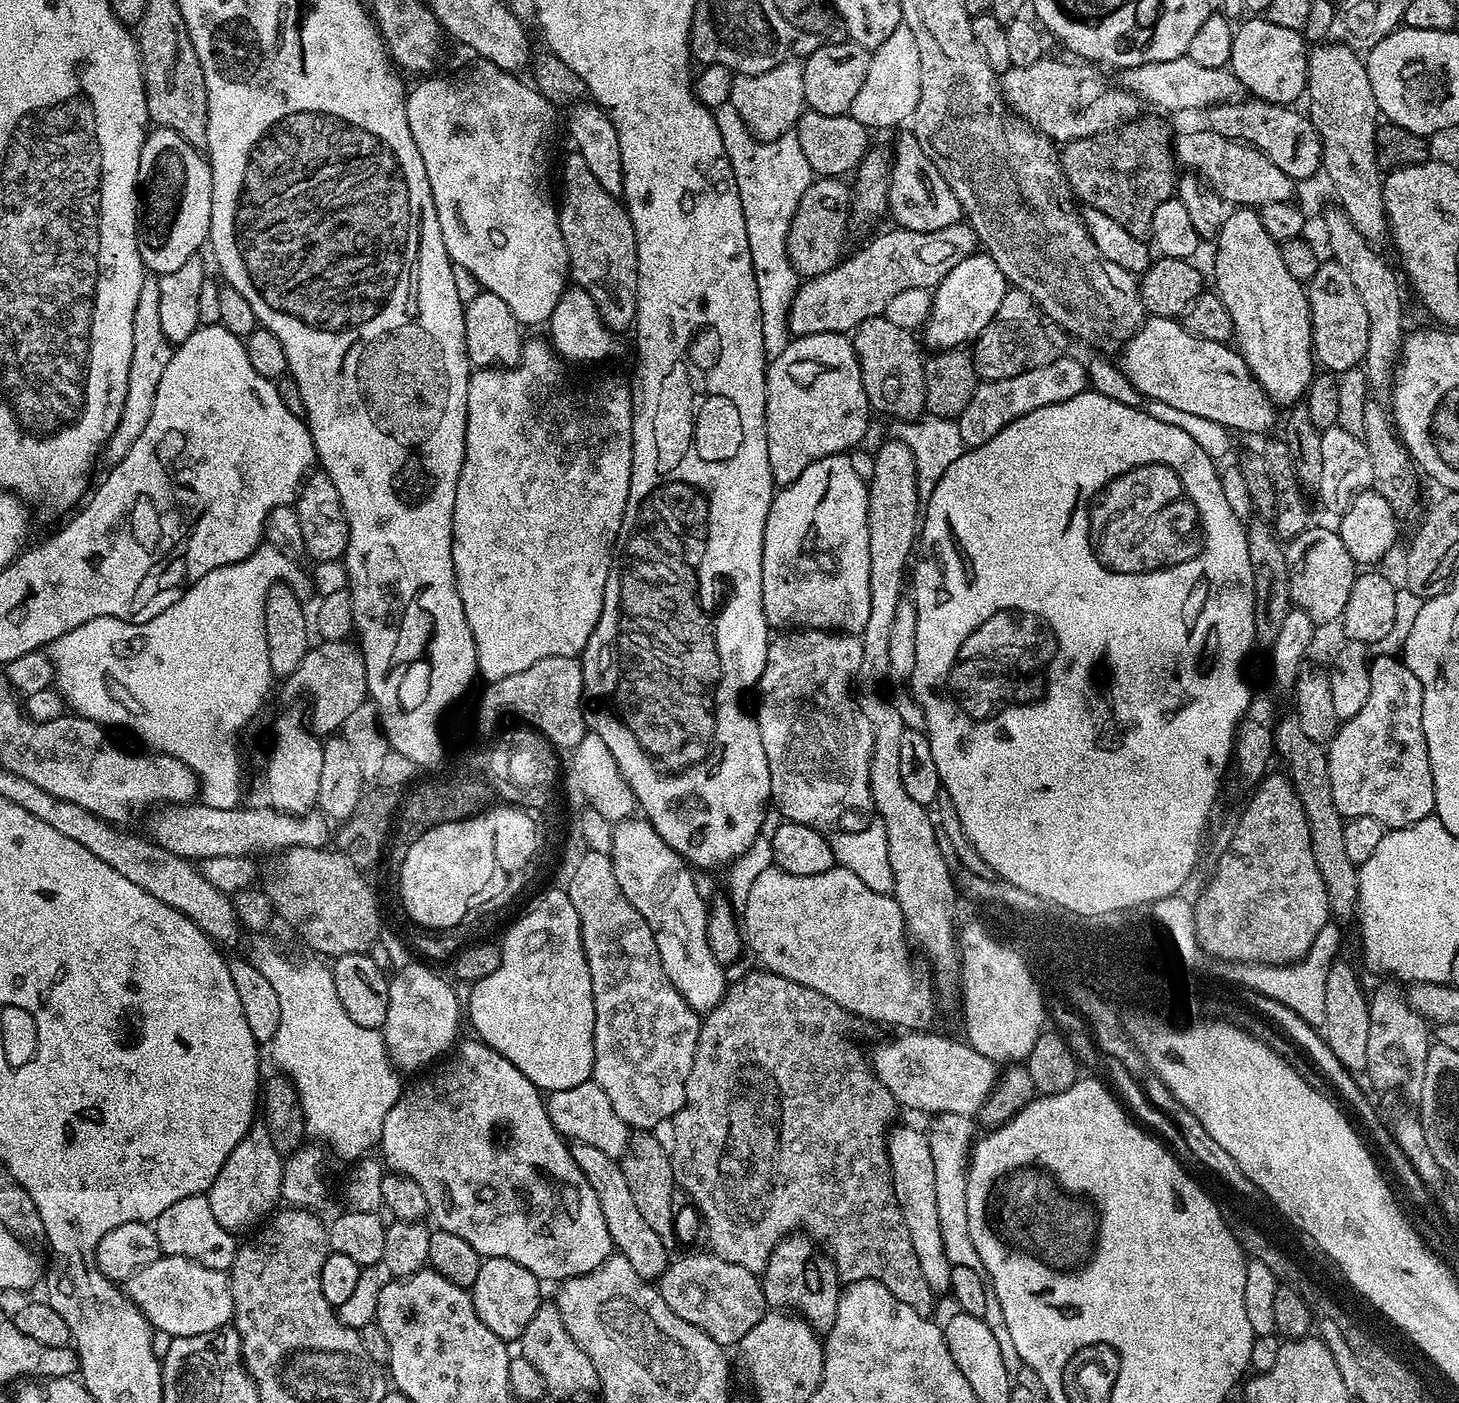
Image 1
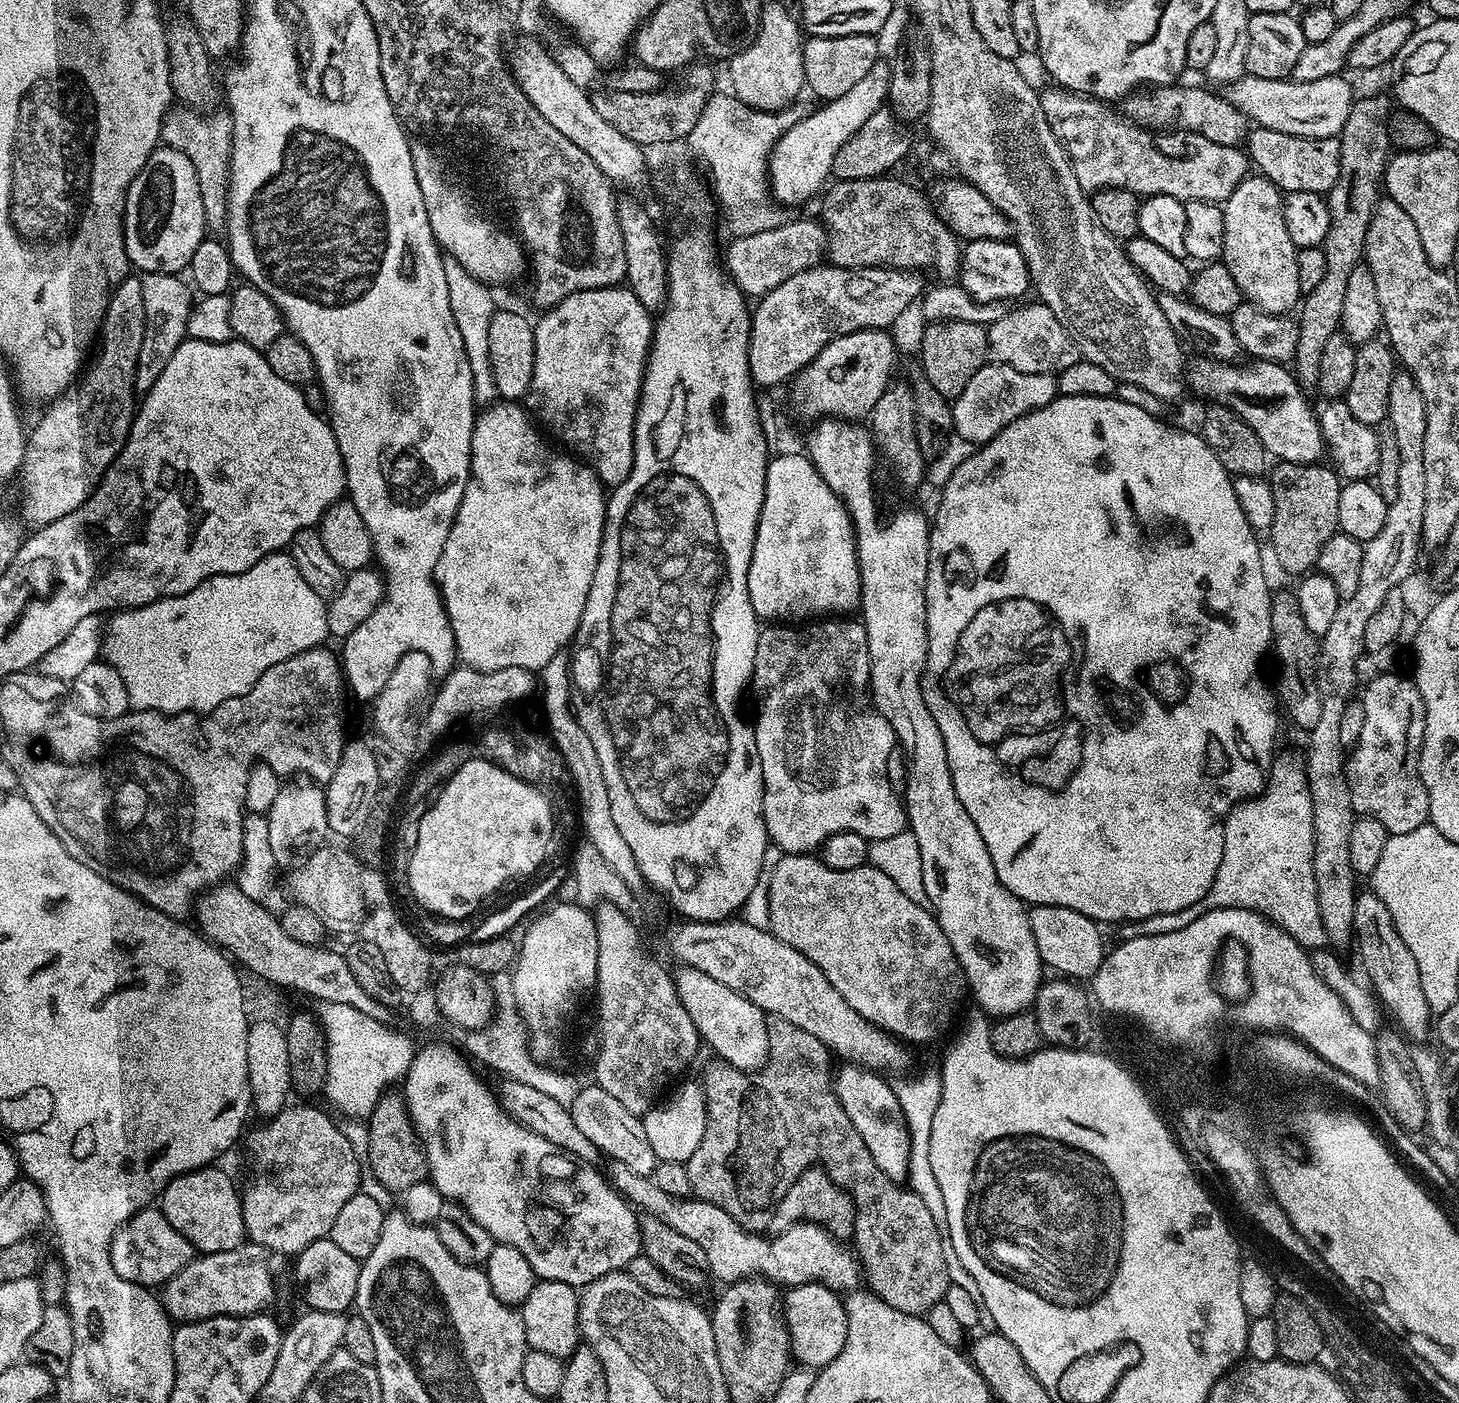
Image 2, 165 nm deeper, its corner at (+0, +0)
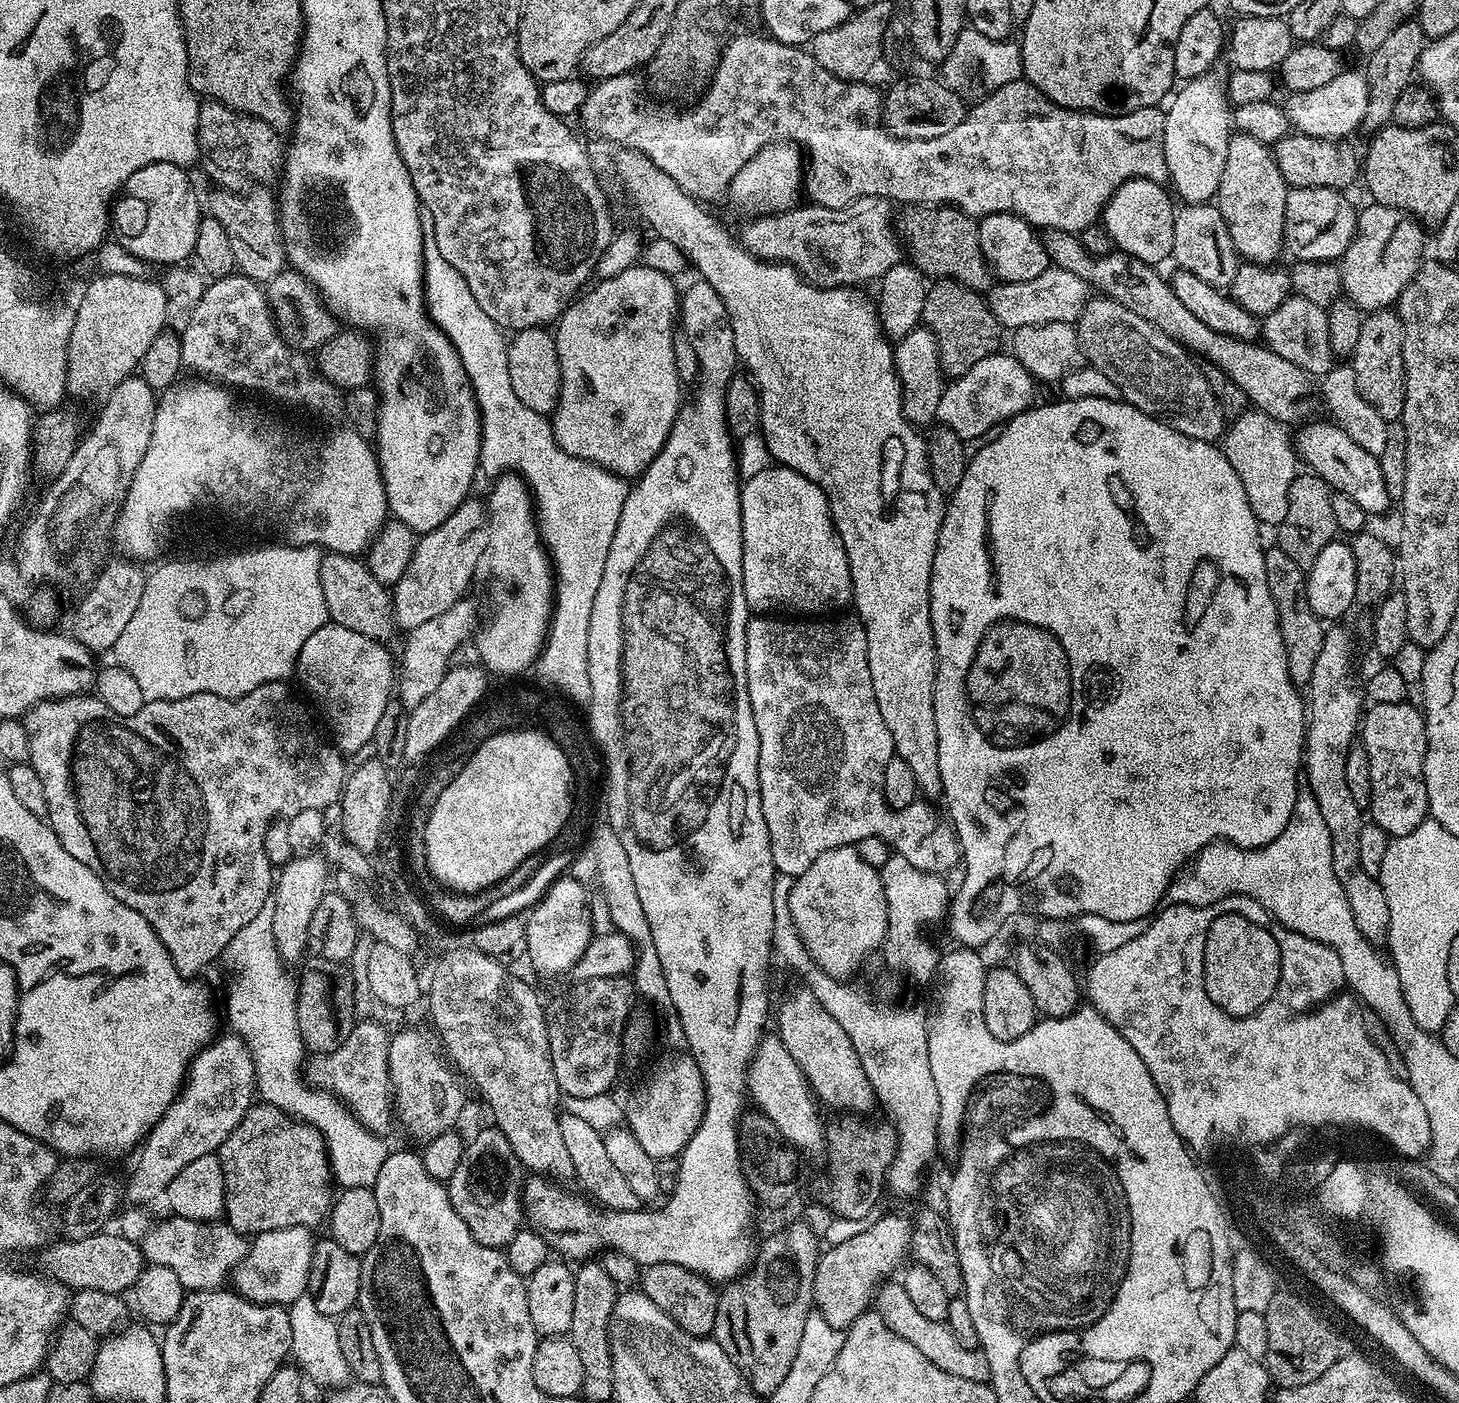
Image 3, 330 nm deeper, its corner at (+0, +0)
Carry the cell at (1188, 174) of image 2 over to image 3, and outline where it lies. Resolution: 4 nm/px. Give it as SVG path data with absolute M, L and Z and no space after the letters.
M733 35L724 47L724 53L720 56L720 61L715 72L712 73L711 80L708 81L703 89L700 101L693 106L692 112L667 112L664 108L659 108L656 104L640 104L640 84L635 79L633 73L623 72L617 76L605 76L589 91L584 99L584 104L579 110L578 120L584 123L584 128L592 136L601 136L604 140L609 140L612 144L621 144L621 149L631 150L640 153L658 170L670 174L682 190L686 190L695 200L708 202L707 200L716 200L719 196L723 197L728 191L730 182L746 162L758 154L768 144L775 144L781 140L791 142L799 146L806 153L806 167L804 169L803 191L806 193L813 205L821 208L844 208L860 196L880 196L884 200L891 200L897 205L903 206L951 206L965 212L966 215L973 218L983 218L990 214L1014 214L1020 216L1028 224L1037 230L1062 230L1079 234L1085 232L1089 226L1097 223L1101 219L1106 205L1110 198L1120 187L1131 180L1152 180L1155 184L1164 184L1169 179L1168 167L1164 161L1164 112L1159 107L1139 108L1133 112L1121 112L1119 114L1101 114L1099 112L1081 112L1075 108L1063 108L1060 104L1055 104L1046 94L1042 94L1028 80L1023 78L1014 82L1006 82L1001 88L991 89L981 104L976 104L967 109L966 115L954 130L949 130L947 134L942 134L939 138L898 138L889 136L888 129L882 123L882 92L876 88L871 88L868 82L858 80L843 80L830 70L822 70L818 62L812 57L811 51L795 44L783 44L771 38L760 36L740 36Z

